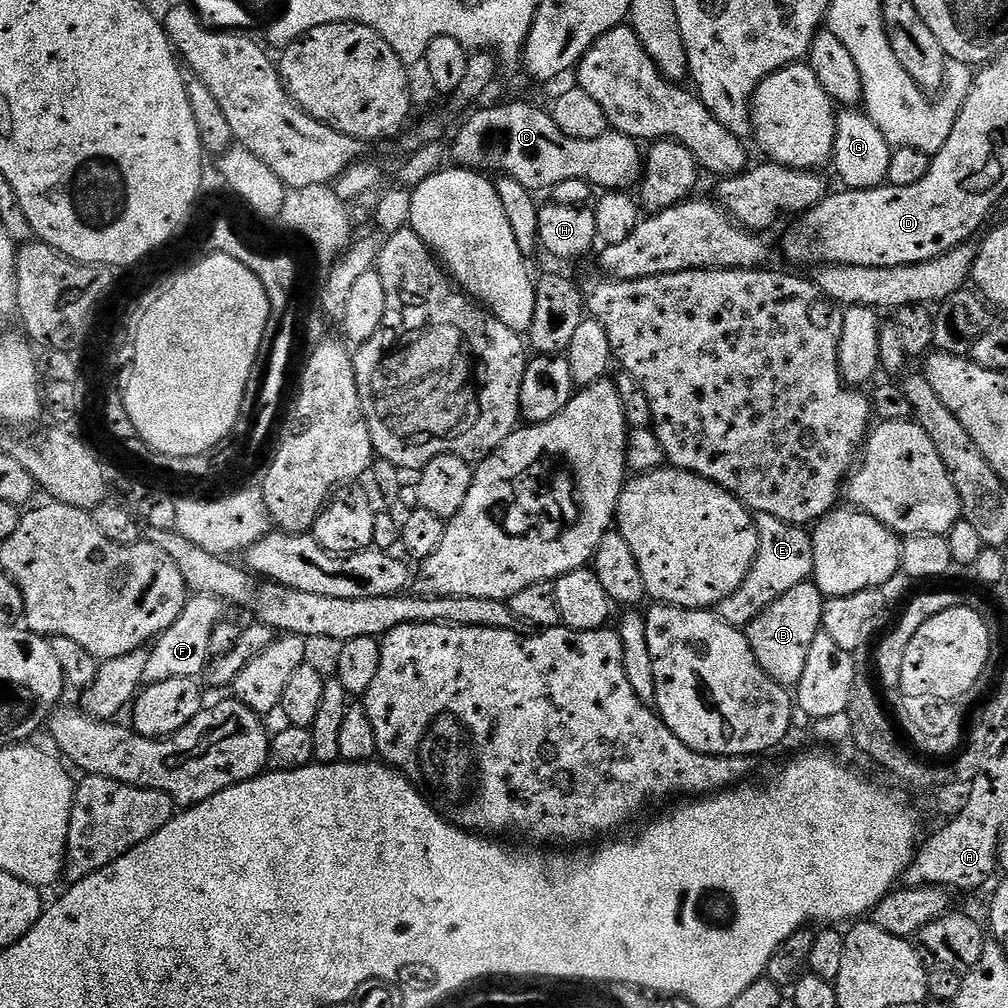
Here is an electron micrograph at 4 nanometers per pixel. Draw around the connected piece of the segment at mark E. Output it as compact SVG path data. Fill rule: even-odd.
M757 513L754 518L759 534L759 550L745 582L716 607L716 613L728 625L747 627L766 605L788 593L799 578L811 577L813 572L813 544L811 535L801 527L782 522L772 514Z

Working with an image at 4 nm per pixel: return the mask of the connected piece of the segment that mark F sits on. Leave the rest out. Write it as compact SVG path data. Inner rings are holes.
M189 595L182 614L178 614L176 621L163 634L157 636L147 649L143 683L166 682L166 678L199 677L199 672L201 675L210 663L210 634L222 619L220 608L222 609L221 601L214 596Z

